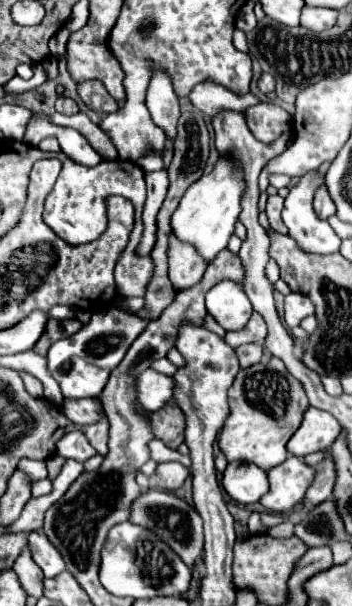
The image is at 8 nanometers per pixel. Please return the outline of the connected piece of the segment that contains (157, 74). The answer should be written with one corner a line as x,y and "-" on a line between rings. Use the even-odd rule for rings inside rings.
154,67
150,85
148,85
148,97
146,105
150,109
150,117
154,125
158,125
168,139
176,139
176,123
180,117
180,101
174,93
172,79
164,69

